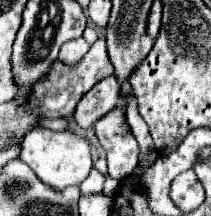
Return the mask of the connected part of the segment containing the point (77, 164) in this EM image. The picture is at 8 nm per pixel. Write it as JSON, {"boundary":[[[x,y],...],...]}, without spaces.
{"boundary":[[[35,127],[31,129],[23,141],[21,141],[21,161],[25,161],[35,173],[37,177],[55,187],[55,189],[65,189],[69,185],[81,185],[89,171],[91,171],[91,147],[89,141],[71,133],[71,131],[51,131],[45,127]]]}

